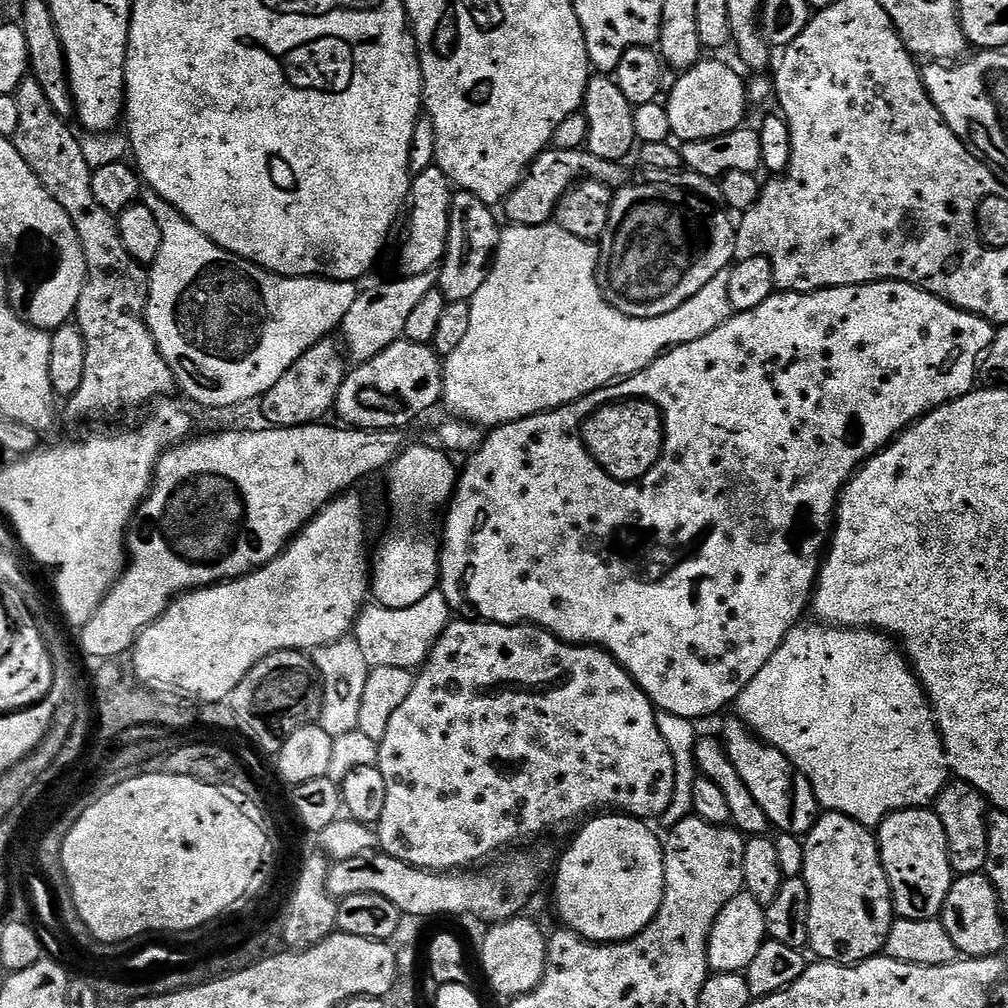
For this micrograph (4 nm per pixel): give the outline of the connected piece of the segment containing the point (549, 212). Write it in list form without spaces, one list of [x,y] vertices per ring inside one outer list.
[[[555,146],[549,147],[534,161],[530,175],[522,185],[523,191],[536,192],[536,204],[528,208],[529,214],[532,215],[529,216],[531,223],[549,223],[557,215],[560,199],[581,182],[595,181],[598,184],[606,184],[613,190],[619,189],[619,184],[624,184],[628,180],[628,172],[624,167],[623,163],[603,160],[584,148],[562,150]]]

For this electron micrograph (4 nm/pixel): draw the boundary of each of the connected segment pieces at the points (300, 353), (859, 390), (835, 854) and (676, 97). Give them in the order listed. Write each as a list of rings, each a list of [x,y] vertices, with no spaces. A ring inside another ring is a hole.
[[[145,191],[142,203],[150,210],[150,214],[154,214],[154,218],[158,218],[158,230],[162,230],[162,250],[158,250],[158,258],[150,266],[150,291],[146,313],[148,329],[156,339],[158,350],[167,353],[171,363],[178,369],[183,388],[185,384],[185,394],[204,408],[232,408],[235,404],[246,403],[247,400],[259,401],[312,347],[321,340],[331,337],[335,333],[332,331],[335,328],[337,331],[343,325],[346,314],[350,314],[350,306],[354,306],[354,302],[360,297],[361,289],[350,280],[325,280],[319,276],[277,276],[275,272],[265,272],[251,260],[244,260],[218,246],[209,236],[202,234],[202,230],[194,227],[173,204],[166,202],[166,198],[162,198],[156,192]]]
[[[882,280],[878,284],[855,284],[845,288],[821,288],[819,292],[777,291],[770,298],[766,298],[766,302],[762,302],[762,306],[729,316],[726,322],[722,322],[714,330],[710,330],[710,334],[706,334],[694,342],[686,342],[679,344],[676,348],[669,348],[648,368],[642,369],[641,372],[635,372],[632,376],[609,387],[602,388],[598,392],[591,392],[583,400],[576,400],[574,403],[561,408],[555,408],[549,412],[539,412],[533,416],[527,416],[509,424],[502,424],[499,428],[491,429],[479,450],[467,457],[468,465],[462,468],[459,473],[456,491],[446,508],[448,517],[444,520],[444,545],[441,543],[438,548],[440,553],[438,591],[444,595],[448,605],[457,613],[471,613],[473,617],[490,624],[531,624],[537,628],[543,628],[545,632],[552,633],[559,640],[565,640],[568,644],[583,644],[602,648],[635,678],[638,687],[652,699],[659,711],[678,714],[678,718],[700,722],[703,716],[712,716],[715,712],[722,711],[727,704],[729,707],[740,697],[742,690],[746,690],[746,686],[750,686],[750,682],[756,677],[758,670],[762,670],[762,666],[766,666],[768,659],[776,653],[778,646],[787,638],[789,632],[801,623],[800,615],[804,611],[806,613],[809,611],[816,590],[816,581],[820,578],[820,566],[834,531],[840,493],[843,492],[848,481],[856,475],[858,469],[866,461],[871,460],[876,453],[883,452],[900,433],[905,432],[916,421],[927,416],[932,409],[941,408],[942,405],[949,404],[950,401],[962,398],[967,392],[973,391],[977,387],[978,365],[985,353],[991,349],[992,340],[996,334],[997,329],[988,320],[983,320],[980,316],[975,316],[969,312],[963,312],[962,309],[955,308],[933,293],[925,292],[913,284],[903,284],[897,280]],[[612,396],[652,396],[652,400],[668,400],[668,460],[664,460],[664,464],[660,464],[660,468],[656,468],[656,472],[652,472],[652,476],[648,476],[648,484],[644,484],[644,488],[616,488],[616,484],[612,484],[612,488],[572,488],[572,460],[580,460],[580,464],[584,464],[584,468],[580,468],[580,472],[597,472],[596,464],[592,464],[592,460],[588,460],[588,452],[585,456],[572,456],[572,448],[576,448],[576,444],[582,444],[582,438],[576,437],[576,428],[580,428],[580,420],[584,420],[584,416],[588,416],[588,412],[592,412],[592,408],[596,408],[596,400],[612,400]]]
[[[825,811],[816,817],[816,825],[808,831],[804,841],[804,870],[802,878],[808,887],[810,894],[810,922],[808,923],[808,942],[811,951],[816,951],[821,961],[834,964],[854,965],[859,964],[861,960],[869,960],[871,956],[877,955],[883,949],[884,943],[888,941],[888,932],[892,929],[894,919],[894,905],[892,902],[892,888],[888,884],[888,876],[884,872],[884,867],[880,861],[880,845],[873,829],[862,826],[854,818],[843,816],[841,812]]]
[[[704,58],[688,72],[679,73],[675,79],[676,85],[668,100],[666,96],[666,107],[670,114],[670,130],[677,141],[718,138],[745,123],[744,115],[750,109],[746,80],[730,65]]]

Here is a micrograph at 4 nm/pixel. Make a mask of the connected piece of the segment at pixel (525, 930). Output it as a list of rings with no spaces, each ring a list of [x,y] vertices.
[[[527,915],[515,916],[512,920],[504,920],[501,924],[493,924],[487,929],[484,941],[480,944],[480,964],[484,967],[484,976],[492,983],[492,988],[500,996],[515,998],[524,996],[542,982],[546,961],[548,960],[548,940],[546,932],[539,928],[532,920],[527,920]]]

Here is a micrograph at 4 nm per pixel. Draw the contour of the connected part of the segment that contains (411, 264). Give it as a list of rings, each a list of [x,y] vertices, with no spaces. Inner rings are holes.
[[[430,167],[425,172],[415,173],[410,193],[410,212],[412,208],[412,229],[404,244],[404,276],[422,276],[441,267],[448,250],[450,234],[450,214],[454,185],[448,175],[438,167]]]

